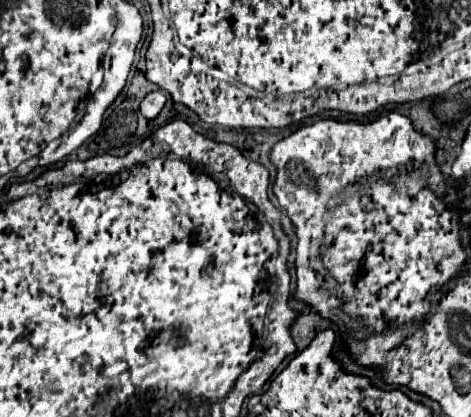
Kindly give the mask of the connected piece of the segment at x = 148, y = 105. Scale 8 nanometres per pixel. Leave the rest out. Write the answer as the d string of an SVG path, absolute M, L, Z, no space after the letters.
M158 91L158 93L150 93L150 95L146 95L146 97L142 99L140 111L142 111L142 115L144 115L146 119L154 119L154 117L162 111L164 103L166 103L164 93L160 93L160 91Z

